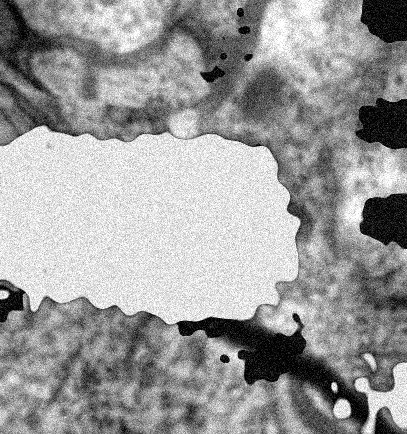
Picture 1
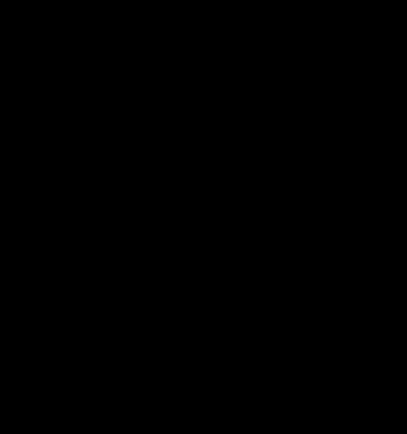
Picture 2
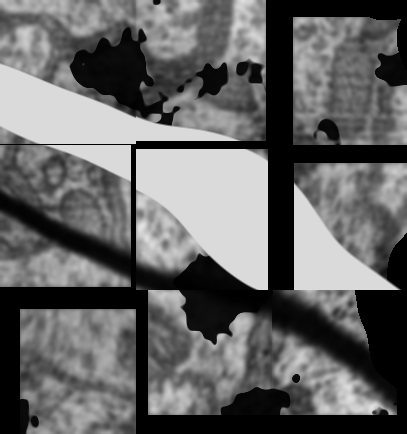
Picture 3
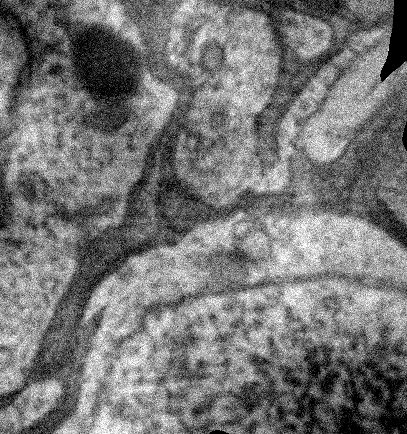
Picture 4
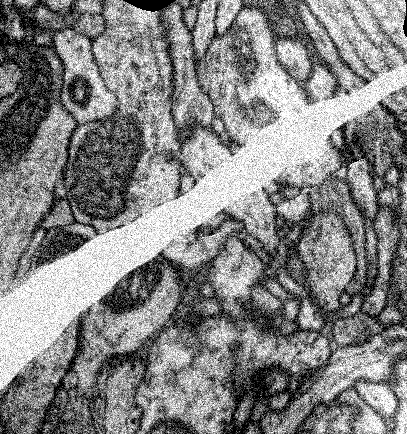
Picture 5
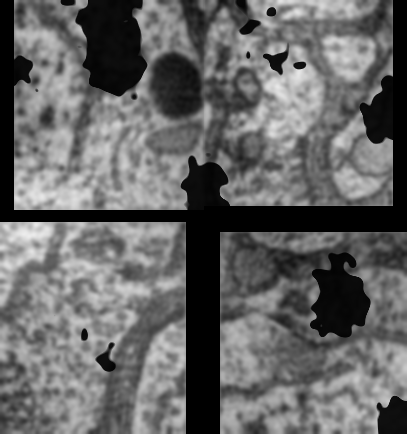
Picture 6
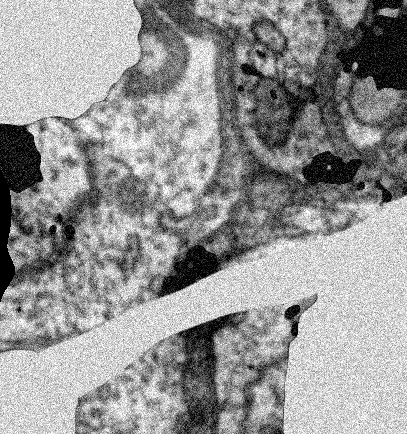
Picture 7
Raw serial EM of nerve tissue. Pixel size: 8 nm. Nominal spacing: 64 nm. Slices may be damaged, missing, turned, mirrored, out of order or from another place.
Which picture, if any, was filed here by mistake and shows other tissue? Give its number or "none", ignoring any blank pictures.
5

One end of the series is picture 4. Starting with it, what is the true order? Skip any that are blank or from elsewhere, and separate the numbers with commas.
4, 6, 1, 7, 3

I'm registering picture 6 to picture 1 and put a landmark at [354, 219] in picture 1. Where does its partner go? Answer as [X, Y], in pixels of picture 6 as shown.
[30, 235]

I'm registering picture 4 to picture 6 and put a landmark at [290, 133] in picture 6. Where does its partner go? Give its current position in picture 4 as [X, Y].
[247, 110]

